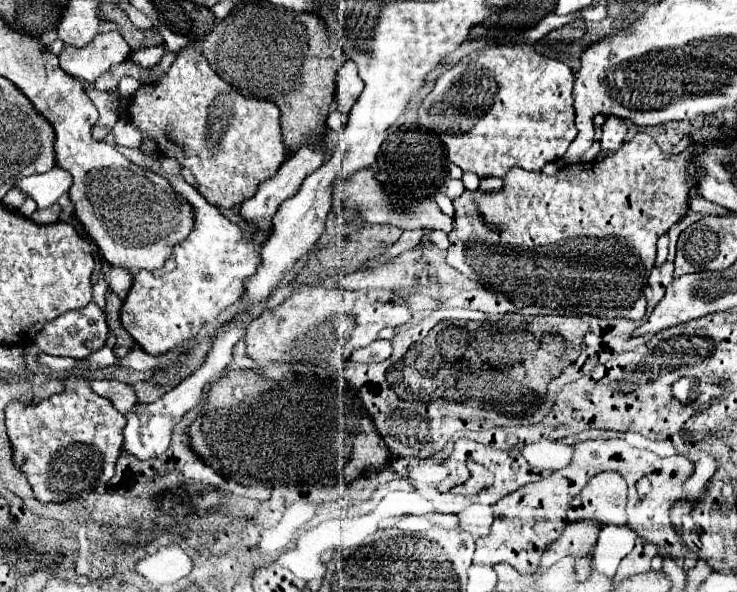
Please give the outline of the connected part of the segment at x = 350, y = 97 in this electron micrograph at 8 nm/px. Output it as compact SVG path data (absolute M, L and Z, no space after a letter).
M347 60L343 68L337 74L337 92L335 92L335 108L343 114L351 112L351 106L357 102L359 94L363 92L363 80L357 74L357 64L353 60Z

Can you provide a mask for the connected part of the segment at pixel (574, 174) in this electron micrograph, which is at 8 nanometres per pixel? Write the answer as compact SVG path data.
M635 134L635 138L631 142L625 142L619 150L619 154L611 154L605 160L595 160L595 162L575 162L575 164L567 164L565 168L561 168L555 176L547 176L543 172L525 172L521 168L513 168L507 172L505 180L505 188L501 192L493 192L493 194L483 194L479 190L469 192L465 190L459 198L453 200L455 204L455 222L453 222L453 232L449 234L449 250L447 250L447 262L457 268L459 272L463 272L469 280L475 280L479 284L483 284L485 288L491 288L495 292L505 294L511 302L515 302L517 308L523 306L545 306L545 308L563 308L563 310L571 310L573 314L589 314L589 316L597 316L597 318L629 318L629 320L641 320L645 316L645 286L647 286L647 278L649 272L655 266L655 242L659 236L667 234L667 230L677 224L689 210L689 202L693 196L697 196L697 174L689 172L687 166L693 160L693 156L697 156L697 144L687 146L681 154L667 158L661 150L657 150L657 144L651 140L649 134Z

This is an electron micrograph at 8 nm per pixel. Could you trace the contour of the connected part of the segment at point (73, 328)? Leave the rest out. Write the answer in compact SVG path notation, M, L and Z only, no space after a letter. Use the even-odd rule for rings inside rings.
M89 302L87 306L83 306L79 310L69 310L61 316L57 316L55 320L49 320L43 326L41 334L37 334L31 350L35 350L37 354L45 352L49 356L71 356L71 358L81 360L81 358L87 358L91 352L99 350L105 344L107 336L109 336L109 328L107 328L103 310L97 304Z

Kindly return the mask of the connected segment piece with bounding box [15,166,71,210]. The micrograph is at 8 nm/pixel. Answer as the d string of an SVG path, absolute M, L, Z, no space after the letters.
M55 166L45 174L23 178L23 182L19 182L15 188L27 192L37 202L37 208L43 210L55 204L57 198L69 190L69 186L71 186L71 176L59 166Z

